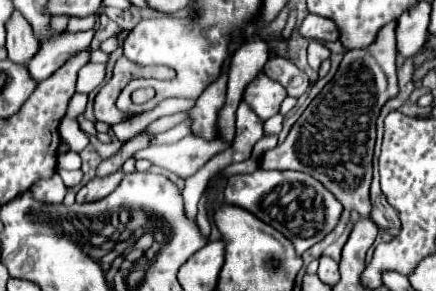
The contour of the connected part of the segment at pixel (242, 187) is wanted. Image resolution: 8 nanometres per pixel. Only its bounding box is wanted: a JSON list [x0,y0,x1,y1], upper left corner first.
[225,170,343,254]

